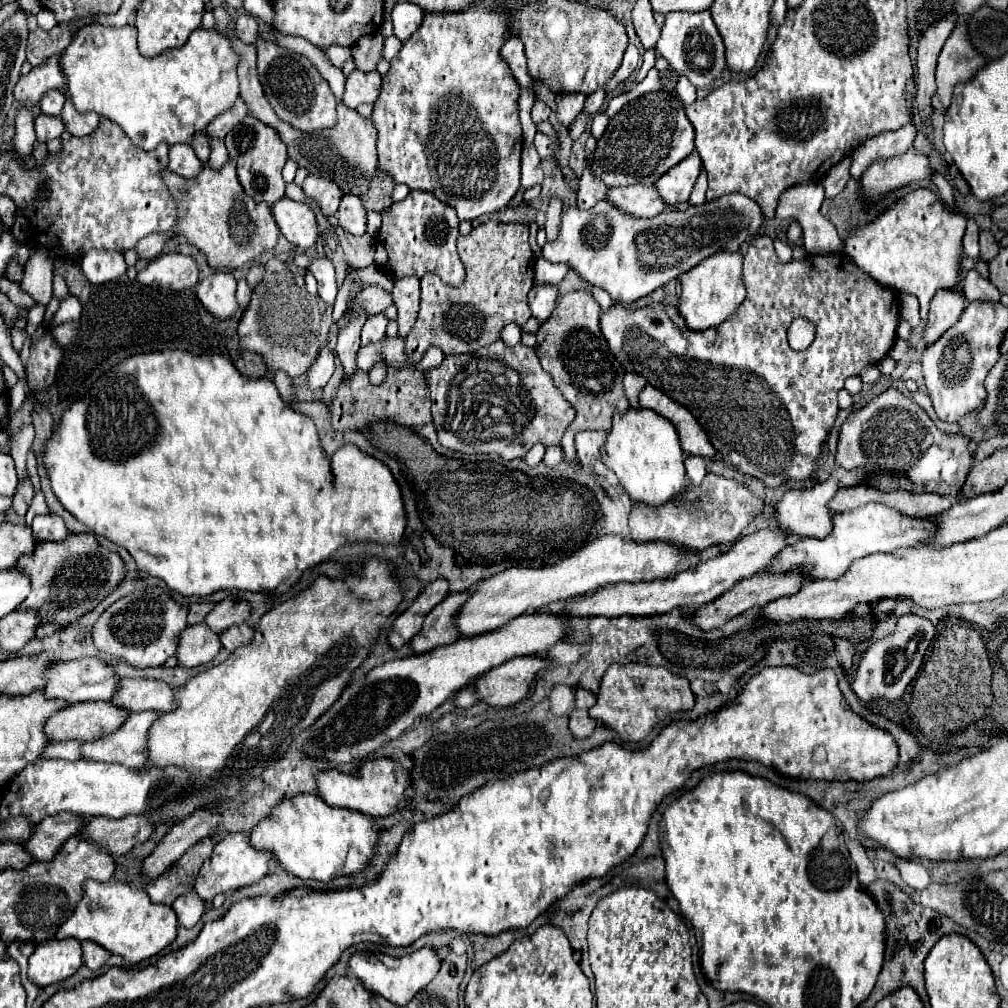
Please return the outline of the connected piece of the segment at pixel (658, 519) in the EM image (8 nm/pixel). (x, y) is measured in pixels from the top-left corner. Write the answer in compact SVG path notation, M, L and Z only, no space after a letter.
M707 474L701 486L689 484L679 496L669 500L665 508L645 508L641 502L635 504L629 514L629 530L635 542L671 540L693 550L705 550L709 546L737 542L741 532L755 522L763 508L765 504L745 486L735 484L735 480Z

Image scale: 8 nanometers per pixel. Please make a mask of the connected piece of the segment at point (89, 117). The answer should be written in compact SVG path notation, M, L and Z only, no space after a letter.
M71 100L65 102L65 108L61 112L61 118L63 118L63 124L65 124L65 130L71 132L73 136L77 138L85 138L89 134L93 134L93 130L99 126L99 116L95 112L89 112L89 114L81 114L73 108Z

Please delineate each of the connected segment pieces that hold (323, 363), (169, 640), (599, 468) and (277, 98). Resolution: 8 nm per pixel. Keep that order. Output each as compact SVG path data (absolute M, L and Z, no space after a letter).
M325 348L319 352L319 356L313 360L313 364L307 370L307 388L309 390L321 390L329 382L333 370L335 370L333 350Z
M147 586L111 604L93 626L93 644L101 652L125 660L133 668L163 666L177 650L181 630L187 626L187 608L177 606L159 586Z
M595 430L595 432L579 432L575 436L575 448L577 448L577 458L579 458L579 464L583 468L591 468L595 474L599 474L601 478L606 478L611 486L618 486L619 480L617 476L605 468L603 460L601 460L601 444L605 444L607 440L607 434L601 432L601 430Z
M259 38L257 40L257 72L271 108L287 124L303 132L323 130L335 124L335 106L337 106L335 96L327 80L321 78L321 74L305 56Z

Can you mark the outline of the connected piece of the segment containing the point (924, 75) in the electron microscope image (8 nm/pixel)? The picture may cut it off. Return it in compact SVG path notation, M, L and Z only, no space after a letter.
M949 12L945 18L937 20L935 24L931 24L919 38L917 44L917 102L919 102L919 110L921 116L925 120L929 120L931 114L931 96L935 94L935 66L937 66L937 56L947 40L947 36L951 34L951 30L955 28L957 22L957 14Z

